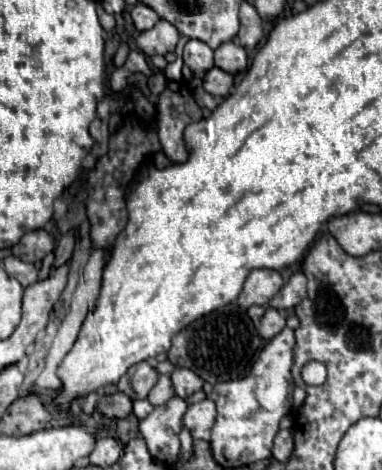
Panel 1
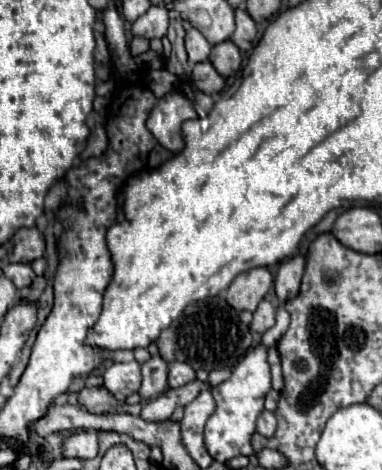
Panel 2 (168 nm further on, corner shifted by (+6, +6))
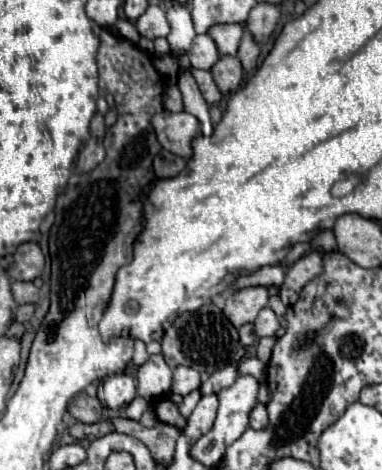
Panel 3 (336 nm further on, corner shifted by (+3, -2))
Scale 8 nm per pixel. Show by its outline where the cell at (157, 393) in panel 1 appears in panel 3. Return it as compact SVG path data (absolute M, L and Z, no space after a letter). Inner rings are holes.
M153 354L137 372L137 394L153 402L171 392L171 368L161 354Z

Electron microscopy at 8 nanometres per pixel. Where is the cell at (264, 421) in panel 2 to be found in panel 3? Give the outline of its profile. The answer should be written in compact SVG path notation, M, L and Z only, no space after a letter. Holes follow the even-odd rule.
M257 402L257 406L251 410L249 414L249 426L259 430L259 428L265 428L267 426L267 410L261 402Z

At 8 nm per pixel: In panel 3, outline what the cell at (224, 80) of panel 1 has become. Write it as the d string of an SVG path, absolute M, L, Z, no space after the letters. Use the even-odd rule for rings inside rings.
M191 68L191 74L193 74L193 78L195 78L195 82L197 82L203 98L207 100L207 104L217 104L217 102L221 100L221 92L219 92L219 88L217 88L215 82L213 82L211 72L207 72L207 70L197 70L197 68L193 70L193 68Z

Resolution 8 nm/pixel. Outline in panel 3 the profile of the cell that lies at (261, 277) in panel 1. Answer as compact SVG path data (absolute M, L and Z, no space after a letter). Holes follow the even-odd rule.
M263 286L243 288L227 298L223 314L231 320L231 324L235 324L235 328L241 328L243 324L249 324L257 318L259 310L267 306L267 300L269 292Z

